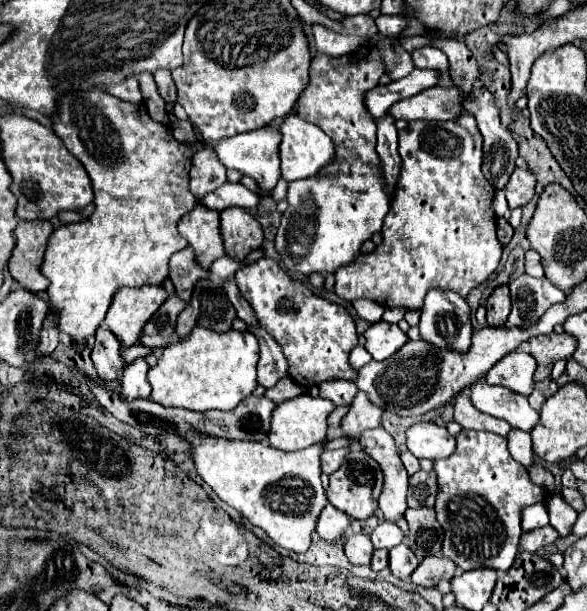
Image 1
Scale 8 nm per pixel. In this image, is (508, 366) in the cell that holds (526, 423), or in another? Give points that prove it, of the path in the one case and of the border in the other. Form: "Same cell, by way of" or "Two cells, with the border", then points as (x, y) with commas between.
Two cells, with the border (484, 379), (489, 385), (501, 386), (505, 389), (508, 389), (509, 391), (512, 391), (513, 393), (516, 393), (517, 395), (528, 397)

